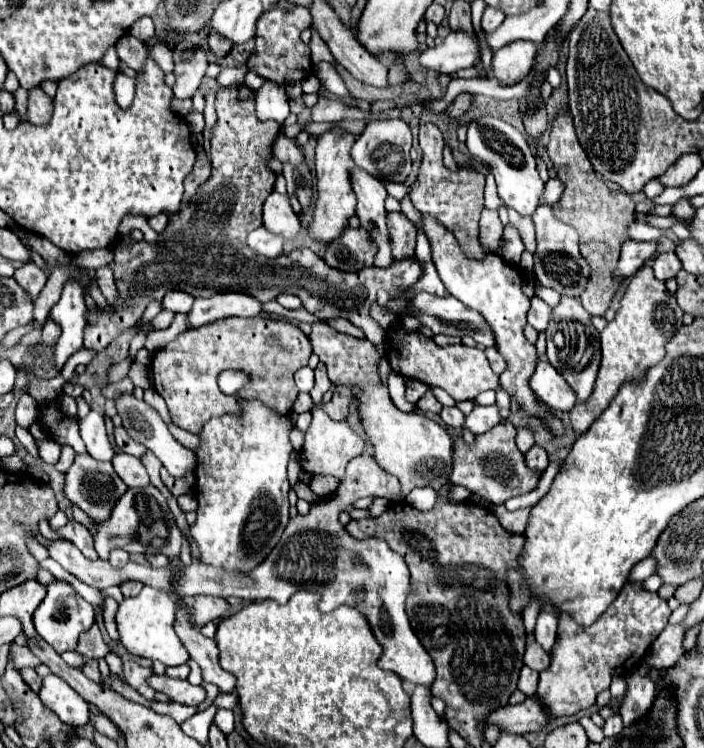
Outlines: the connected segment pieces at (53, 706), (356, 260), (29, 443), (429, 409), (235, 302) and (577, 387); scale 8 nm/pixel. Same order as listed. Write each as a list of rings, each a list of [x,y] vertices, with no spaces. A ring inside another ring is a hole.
[[[47,675],[43,679],[39,697],[63,723],[67,723],[71,727],[89,723],[89,705],[59,677]]]
[[[347,227],[339,237],[327,243],[323,259],[329,267],[341,271],[357,271],[373,265],[373,253],[377,253],[377,249],[373,249],[373,243],[365,231]]]
[[[17,426],[15,429],[15,434],[17,439],[30,454],[33,456],[38,456],[36,442],[33,436],[30,434],[29,430]]]
[[[427,391],[427,393],[419,399],[419,403],[417,403],[417,409],[423,411],[423,413],[439,413],[441,407],[443,407],[443,405],[433,397],[431,391]]]
[[[243,291],[213,293],[211,297],[197,297],[189,311],[189,327],[201,327],[223,317],[257,317],[263,313],[263,303]]]
[[[561,297],[561,303],[553,307],[553,317],[547,327],[547,357],[549,363],[565,377],[565,381],[571,385],[571,389],[577,393],[579,401],[587,401],[593,393],[593,385],[599,371],[599,359],[601,359],[601,345],[599,345],[599,331],[591,325],[591,315],[585,313],[579,299],[573,297]],[[561,331],[563,333],[563,347],[559,347],[553,341],[553,335]]]

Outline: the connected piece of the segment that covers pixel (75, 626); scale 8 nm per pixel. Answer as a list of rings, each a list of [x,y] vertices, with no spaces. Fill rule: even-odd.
[[[55,579],[53,583],[47,585],[47,597],[37,607],[37,613],[33,615],[33,623],[39,637],[45,639],[57,653],[63,653],[63,651],[75,649],[79,635],[83,631],[89,631],[89,627],[95,623],[95,607],[87,603],[81,595],[77,595],[71,583]]]

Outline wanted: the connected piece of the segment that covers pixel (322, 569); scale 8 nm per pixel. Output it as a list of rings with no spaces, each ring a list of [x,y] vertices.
[[[361,453],[349,461],[345,477],[341,479],[337,491],[323,499],[321,503],[313,503],[307,515],[293,517],[279,545],[271,551],[267,561],[257,565],[249,577],[237,577],[237,573],[225,573],[223,569],[213,569],[211,565],[193,563],[185,567],[185,581],[181,581],[181,593],[185,597],[195,595],[213,595],[213,597],[239,597],[245,601],[263,601],[273,599],[277,603],[287,603],[289,597],[297,591],[319,591],[323,595],[319,609],[333,611],[339,605],[357,607],[369,621],[377,641],[383,647],[383,655],[379,657],[381,669],[397,673],[403,681],[415,685],[431,685],[433,683],[433,661],[425,653],[417,635],[409,625],[409,617],[405,613],[405,601],[411,595],[409,569],[401,555],[397,555],[383,539],[353,537],[345,525],[339,523],[339,513],[351,507],[361,497],[387,497],[393,499],[399,493],[397,477],[383,471],[375,457],[369,453]]]

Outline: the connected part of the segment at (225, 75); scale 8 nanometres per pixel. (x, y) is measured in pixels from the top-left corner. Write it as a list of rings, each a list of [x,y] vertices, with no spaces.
[[[247,65],[225,67],[225,69],[219,73],[217,81],[219,81],[221,85],[237,85],[237,83],[243,83],[243,77],[245,77],[245,73],[247,73]]]

